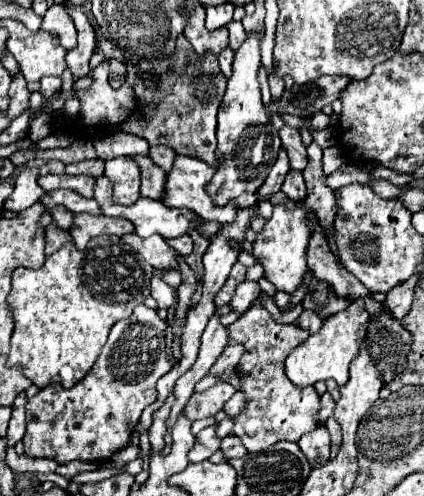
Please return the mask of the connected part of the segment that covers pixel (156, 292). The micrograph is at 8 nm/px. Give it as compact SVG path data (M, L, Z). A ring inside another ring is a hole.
M159 276L151 278L151 296L157 300L157 308L169 308L175 304L171 286L167 286Z

